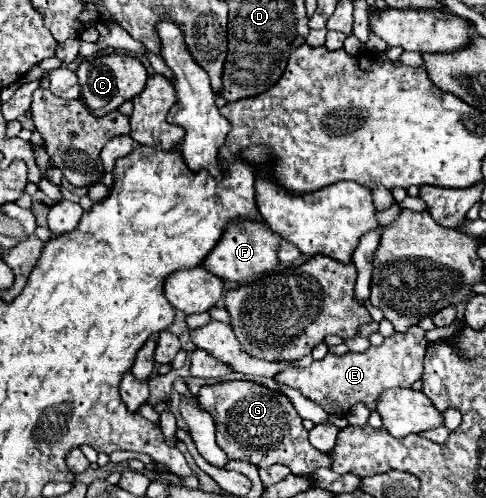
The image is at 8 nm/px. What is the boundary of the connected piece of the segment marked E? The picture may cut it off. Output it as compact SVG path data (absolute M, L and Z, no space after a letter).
M411 326L403 334L397 332L385 338L385 342L379 348L371 346L363 354L355 352L343 356L327 354L323 360L313 362L309 368L287 368L285 372L277 374L275 380L279 384L299 390L305 398L323 406L327 414L347 414L349 408L357 402L365 402L369 410L375 410L375 400L379 398L381 392L393 386L409 388L415 380L421 378L425 350L427 350L425 332L419 326Z

